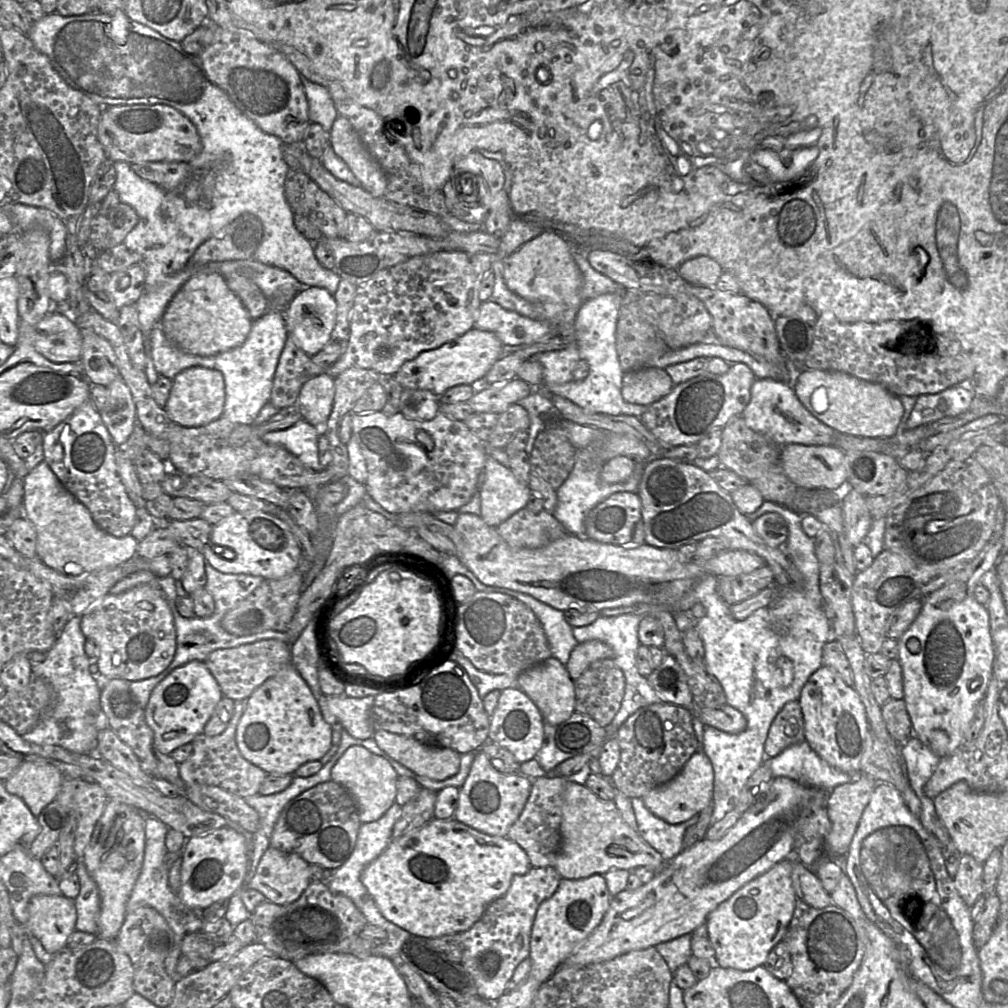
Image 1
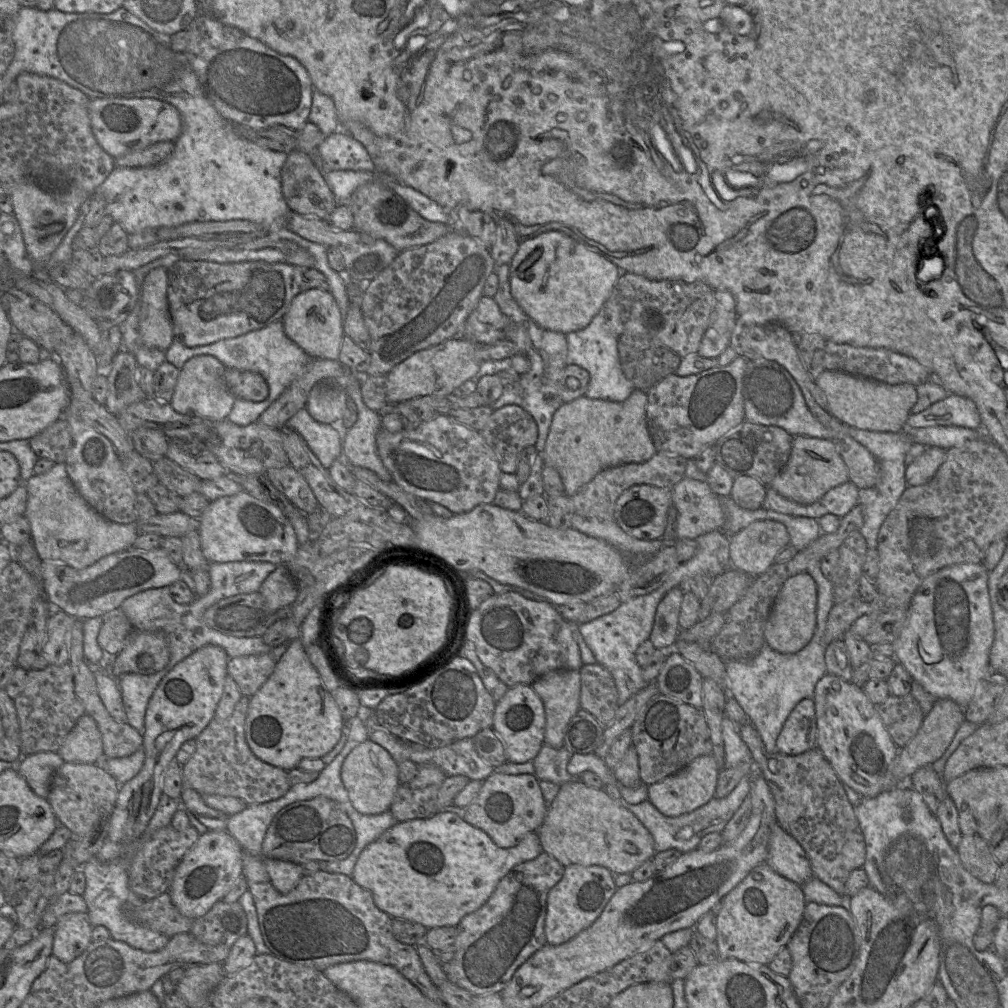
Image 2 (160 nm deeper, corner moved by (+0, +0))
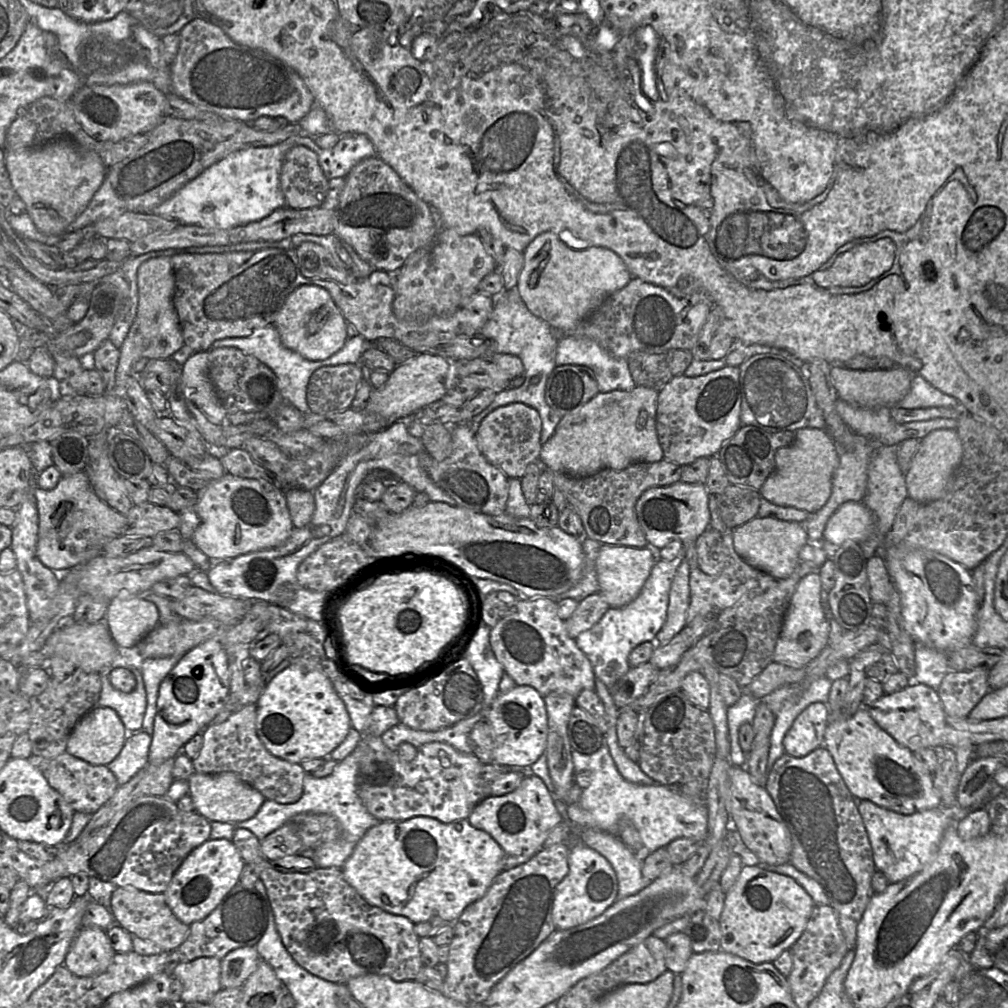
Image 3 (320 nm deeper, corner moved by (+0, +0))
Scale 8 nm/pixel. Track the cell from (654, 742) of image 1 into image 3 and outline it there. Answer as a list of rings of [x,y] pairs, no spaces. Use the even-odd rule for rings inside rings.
[[[680,688],[662,694],[645,712],[638,765],[654,783],[707,783],[715,756],[714,725],[708,710],[693,705]]]

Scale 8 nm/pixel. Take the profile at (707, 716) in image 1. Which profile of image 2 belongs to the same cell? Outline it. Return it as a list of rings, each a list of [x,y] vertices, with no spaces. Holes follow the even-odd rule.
[[[749,721],[740,727],[738,734],[748,746],[756,771],[763,776],[770,789],[774,800],[776,822],[803,848],[814,877],[847,899],[844,896],[846,881],[853,870],[863,867],[866,849],[859,822],[854,814],[854,806],[848,801],[844,785],[835,771],[816,747],[795,756],[778,751],[768,753],[758,731]]]

